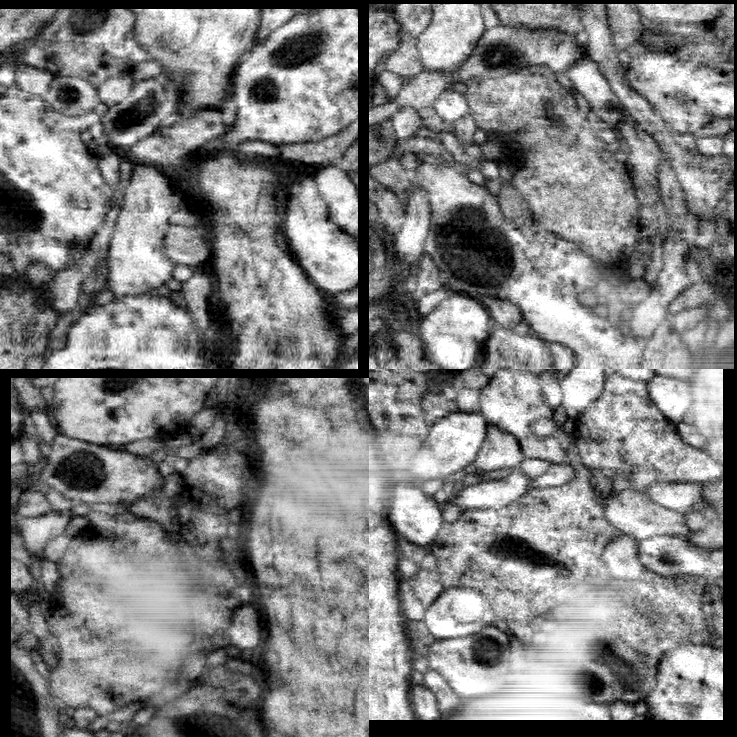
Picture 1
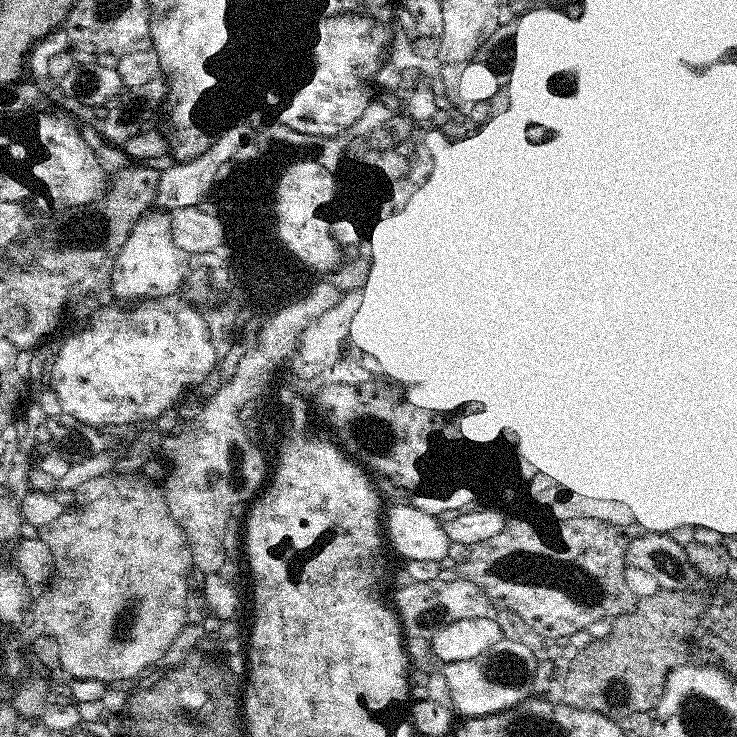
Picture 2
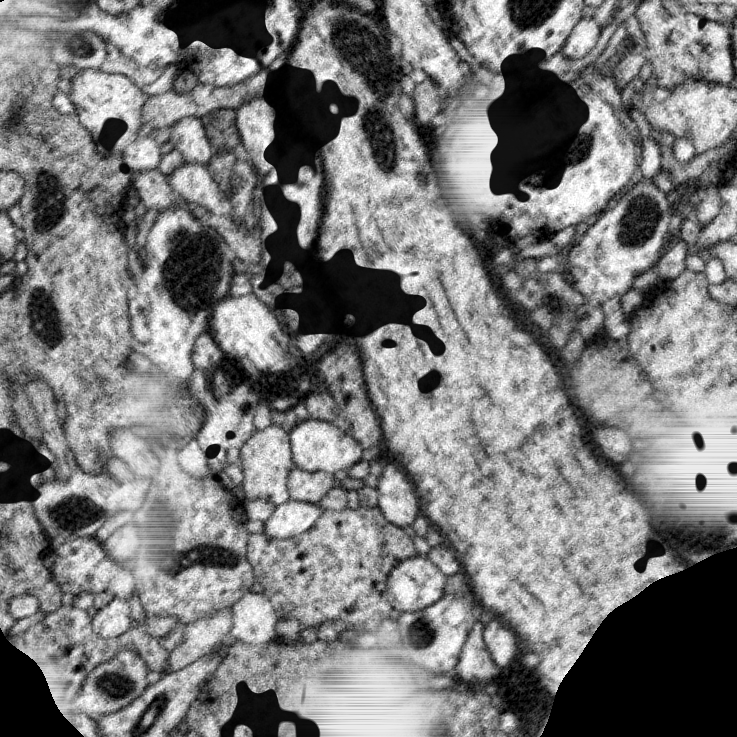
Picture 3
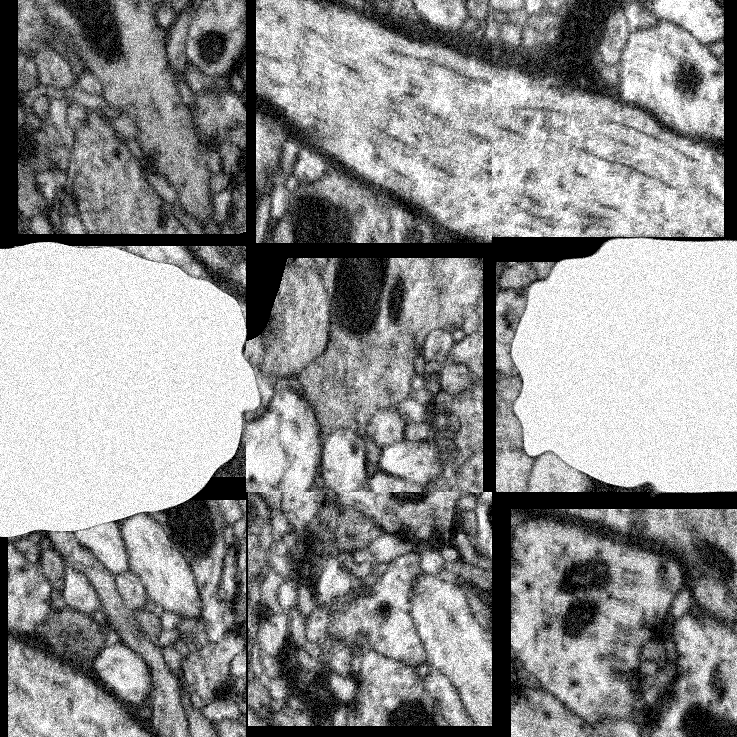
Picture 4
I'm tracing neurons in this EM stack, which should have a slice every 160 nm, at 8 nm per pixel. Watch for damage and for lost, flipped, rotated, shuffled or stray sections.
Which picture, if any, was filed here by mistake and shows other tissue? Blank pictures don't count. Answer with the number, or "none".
none

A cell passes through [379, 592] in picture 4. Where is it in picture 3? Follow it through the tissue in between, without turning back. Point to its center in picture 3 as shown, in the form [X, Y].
[0, 242]

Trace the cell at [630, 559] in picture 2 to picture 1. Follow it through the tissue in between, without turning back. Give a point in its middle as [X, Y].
[672, 556]

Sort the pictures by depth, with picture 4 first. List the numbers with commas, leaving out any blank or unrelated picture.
4, 3, 1, 2

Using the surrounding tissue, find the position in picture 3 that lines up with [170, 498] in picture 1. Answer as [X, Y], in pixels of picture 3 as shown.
[586, 286]

